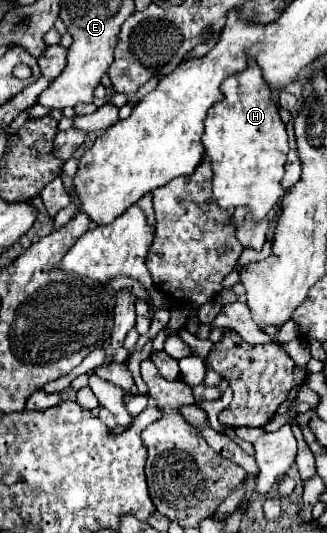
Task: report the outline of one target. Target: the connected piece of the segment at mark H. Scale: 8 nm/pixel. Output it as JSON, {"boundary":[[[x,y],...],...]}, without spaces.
{"boundary":[[[249,61],[249,67],[241,73],[227,77],[221,91],[225,97],[209,109],[203,133],[205,157],[211,161],[213,169],[213,197],[225,211],[249,207],[257,223],[265,219],[285,195],[281,179],[289,151],[287,131],[255,61]]]}

